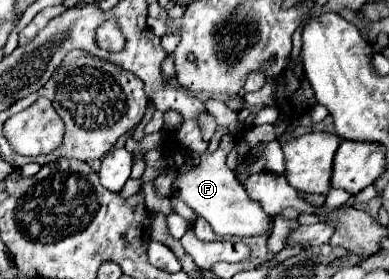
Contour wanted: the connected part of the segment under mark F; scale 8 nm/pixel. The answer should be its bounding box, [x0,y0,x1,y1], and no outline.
[173,136,269,236]

